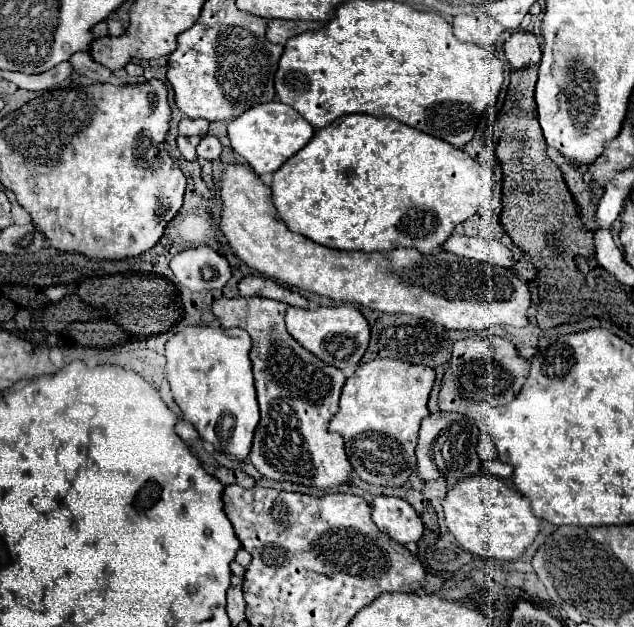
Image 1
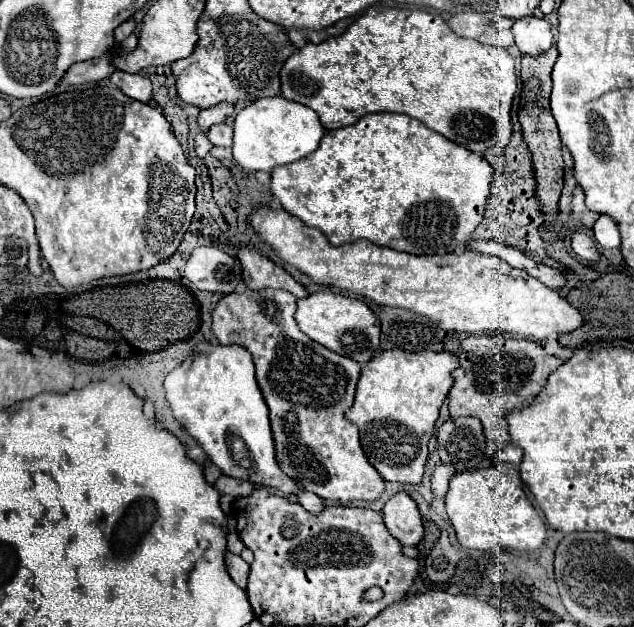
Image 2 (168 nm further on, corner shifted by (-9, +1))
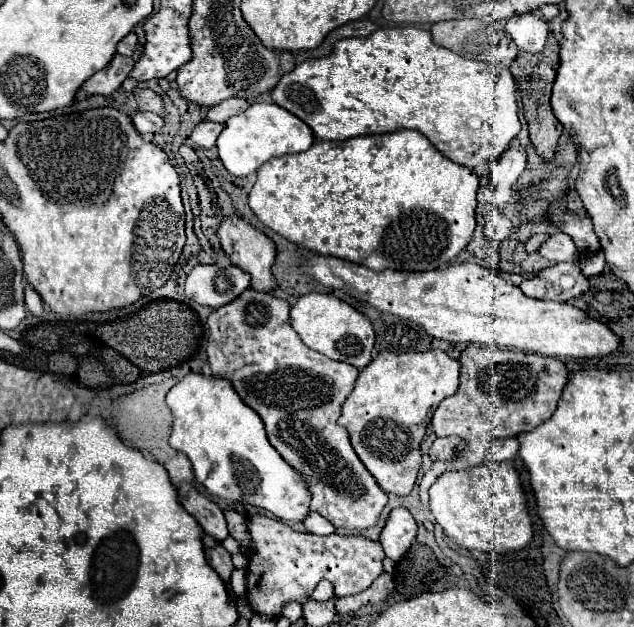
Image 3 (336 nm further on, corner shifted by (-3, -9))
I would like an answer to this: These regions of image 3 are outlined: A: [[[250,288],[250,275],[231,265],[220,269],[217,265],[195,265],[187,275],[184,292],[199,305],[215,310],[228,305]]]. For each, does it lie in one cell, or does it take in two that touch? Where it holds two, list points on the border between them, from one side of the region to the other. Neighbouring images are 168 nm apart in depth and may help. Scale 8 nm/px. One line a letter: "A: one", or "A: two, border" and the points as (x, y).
A: one

